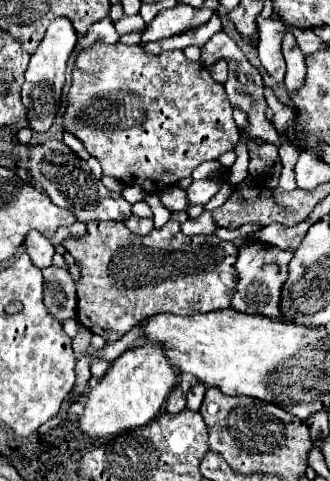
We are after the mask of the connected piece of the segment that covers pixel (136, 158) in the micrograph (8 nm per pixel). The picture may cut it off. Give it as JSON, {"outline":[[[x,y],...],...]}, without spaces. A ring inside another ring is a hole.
{"outline":[[[119,42],[111,44],[111,46],[95,44],[75,58],[75,68],[73,68],[71,76],[73,76],[73,82],[71,82],[71,88],[69,88],[69,94],[67,94],[67,112],[65,112],[65,122],[63,122],[65,130],[73,132],[77,138],[81,138],[81,142],[85,144],[89,154],[99,158],[101,168],[107,176],[115,176],[117,180],[125,182],[127,186],[139,186],[145,192],[159,194],[165,188],[177,184],[179,180],[191,176],[191,172],[199,164],[203,164],[207,160],[217,160],[223,152],[233,150],[237,140],[239,140],[239,130],[237,130],[237,124],[233,122],[233,108],[229,106],[223,84],[215,82],[211,78],[209,70],[205,66],[201,66],[199,62],[189,62],[181,50],[167,50],[163,54],[149,54],[141,46],[125,46],[125,44],[119,44]]]}

